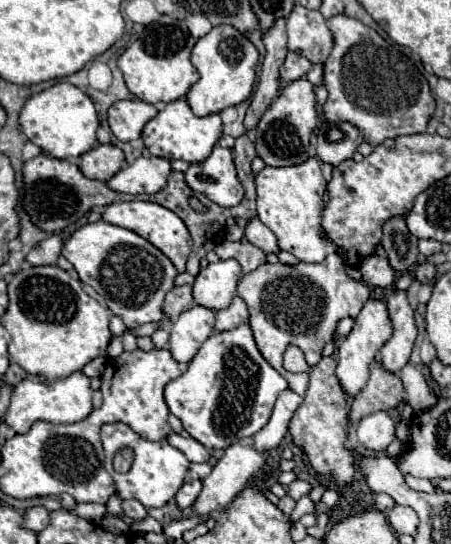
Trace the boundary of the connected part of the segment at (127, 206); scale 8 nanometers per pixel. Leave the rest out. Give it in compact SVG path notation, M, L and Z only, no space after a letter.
M129 201L129 203L107 205L101 219L111 221L111 225L123 225L125 229L131 229L133 233L139 233L141 237L147 237L147 241L151 241L157 249L167 253L167 257L171 259L171 263L177 267L179 273L185 271L185 261L191 253L193 241L191 241L191 235L189 235L185 223L173 211L169 211L169 209L165 209L157 203L149 203L149 201Z

